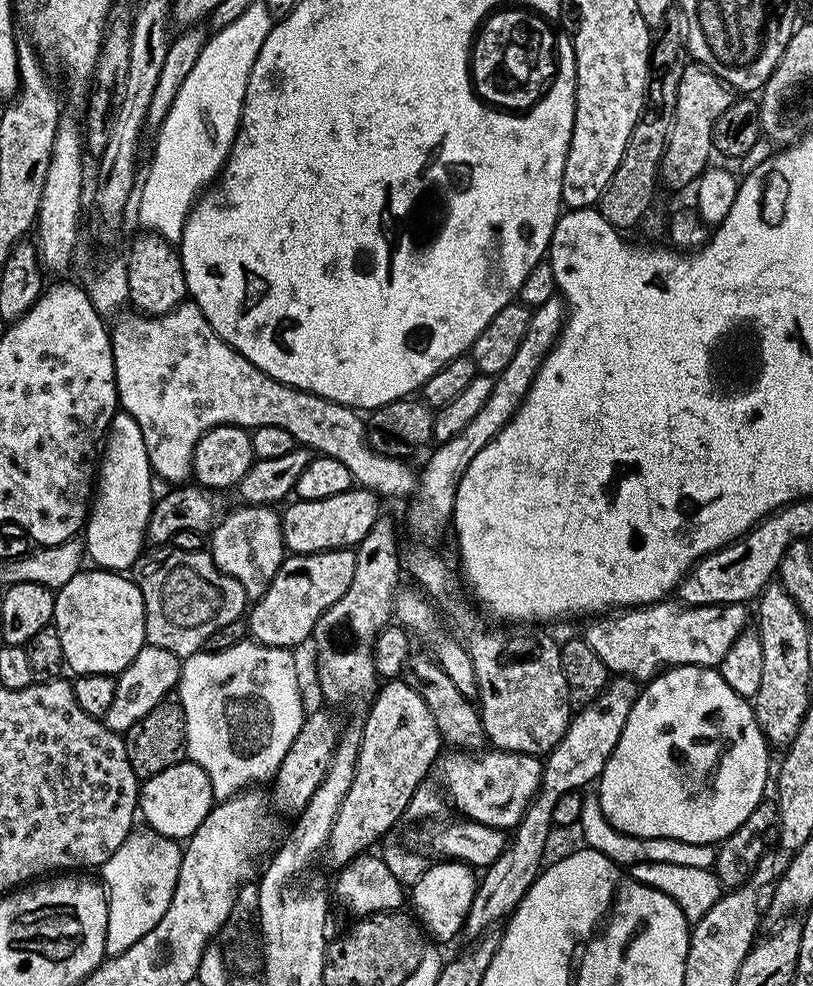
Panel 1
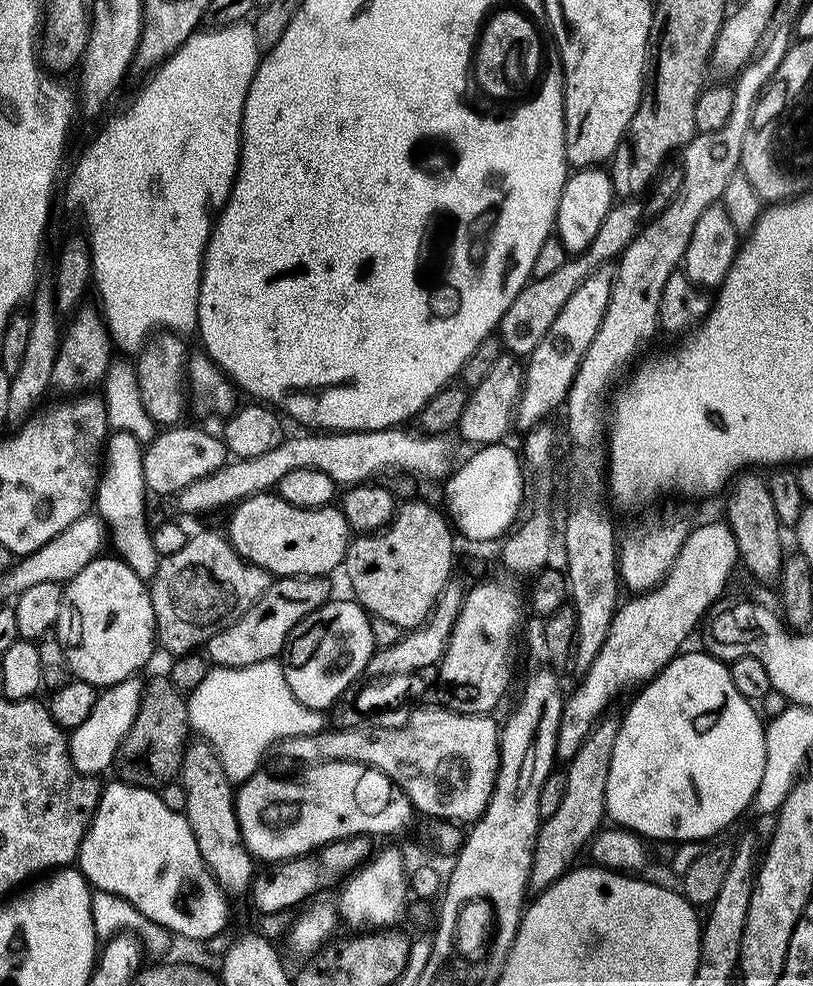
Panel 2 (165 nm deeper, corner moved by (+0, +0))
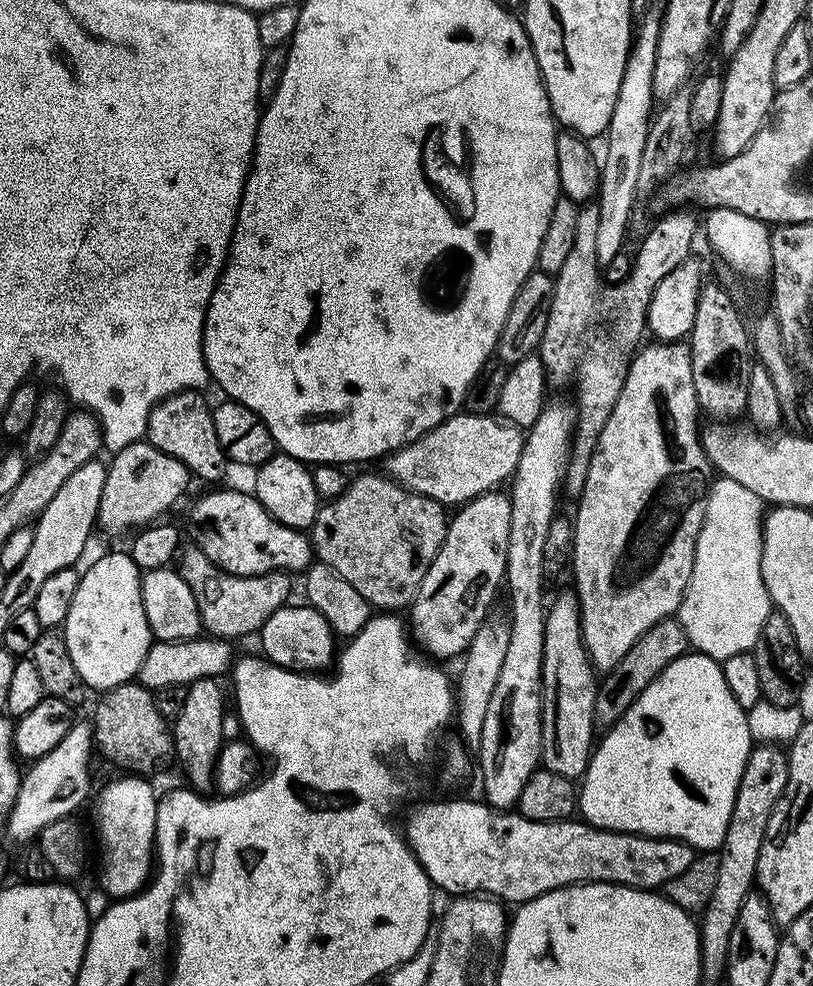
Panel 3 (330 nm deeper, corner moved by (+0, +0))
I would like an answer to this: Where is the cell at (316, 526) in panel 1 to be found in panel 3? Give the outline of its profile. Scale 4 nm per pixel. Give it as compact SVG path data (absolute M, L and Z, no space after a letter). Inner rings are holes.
M251 491L248 492L208 492L205 496L200 496L192 504L192 509L188 512L188 532L192 535L191 543L202 550L202 554L206 554L206 558L216 561L218 567L224 569L225 572L234 574L235 576L260 576L263 572L273 570L283 570L289 574L303 573L305 569L313 563L314 553L311 539L301 529L291 528L282 522L274 519L266 509L257 502L255 495Z

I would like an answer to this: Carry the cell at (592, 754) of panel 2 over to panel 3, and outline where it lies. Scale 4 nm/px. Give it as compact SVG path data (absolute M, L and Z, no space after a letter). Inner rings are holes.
M674 618L656 623L642 638L638 638L638 642L626 652L622 661L618 662L618 666L612 668L611 671L601 679L596 689L593 718L595 727L600 730L612 728L618 722L618 718L622 718L622 714L626 714L626 710L630 710L630 706L640 697L642 690L644 690L670 662L685 655L689 646L684 628L681 627L679 621Z

